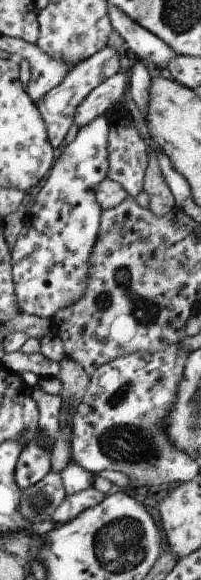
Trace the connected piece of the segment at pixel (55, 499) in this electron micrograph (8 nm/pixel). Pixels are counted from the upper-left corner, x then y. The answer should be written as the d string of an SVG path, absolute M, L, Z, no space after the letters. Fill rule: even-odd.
M49 471L40 481L20 491L18 511L26 521L42 523L51 519L64 496L60 474Z

